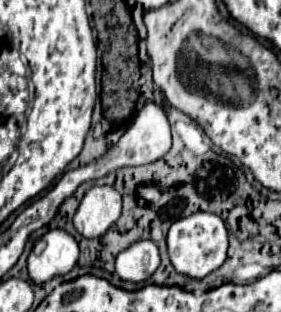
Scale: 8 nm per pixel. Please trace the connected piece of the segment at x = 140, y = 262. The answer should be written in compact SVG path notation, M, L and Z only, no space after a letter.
M141 239L123 249L115 259L115 271L125 281L145 281L159 267L159 249L151 239Z

